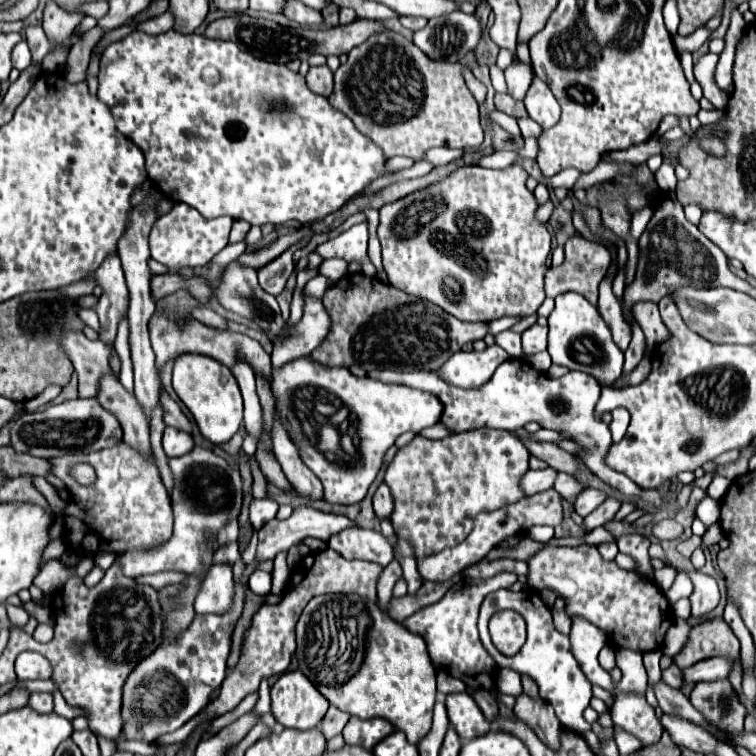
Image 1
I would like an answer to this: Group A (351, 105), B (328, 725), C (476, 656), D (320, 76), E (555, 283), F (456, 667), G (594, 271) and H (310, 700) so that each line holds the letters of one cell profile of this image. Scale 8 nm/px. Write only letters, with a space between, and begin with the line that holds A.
A
B
C F
D
E G
H

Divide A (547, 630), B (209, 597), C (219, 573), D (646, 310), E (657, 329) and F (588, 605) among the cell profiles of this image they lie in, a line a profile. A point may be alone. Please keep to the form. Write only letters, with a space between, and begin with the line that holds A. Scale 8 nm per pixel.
A
B C
D E
F

